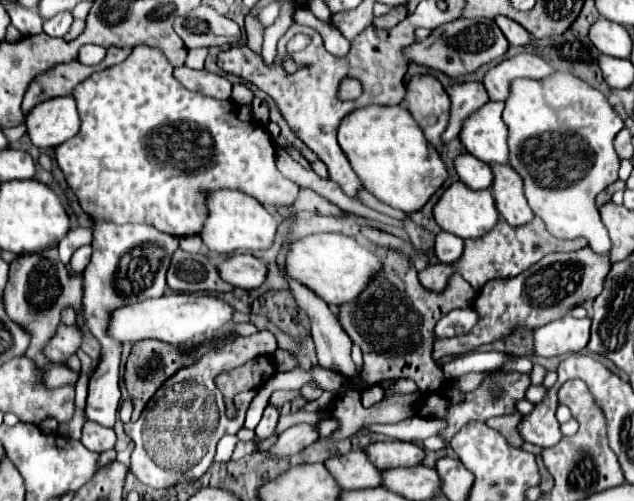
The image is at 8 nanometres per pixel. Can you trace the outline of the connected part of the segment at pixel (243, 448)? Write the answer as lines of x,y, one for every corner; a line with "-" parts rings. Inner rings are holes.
256,438
254,442
238,442
238,444
236,444
236,450
234,450
234,454
232,454
232,460
240,460
240,458
256,452
256,442
258,442
258,438

